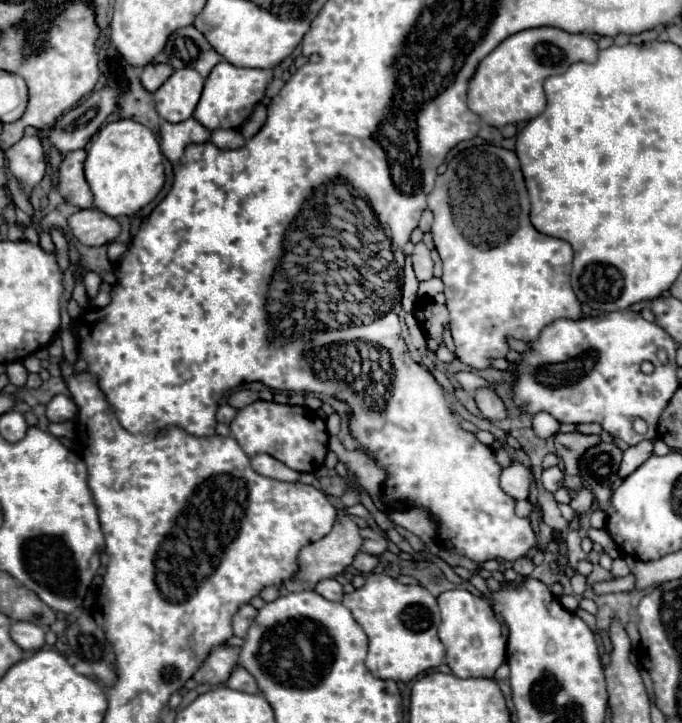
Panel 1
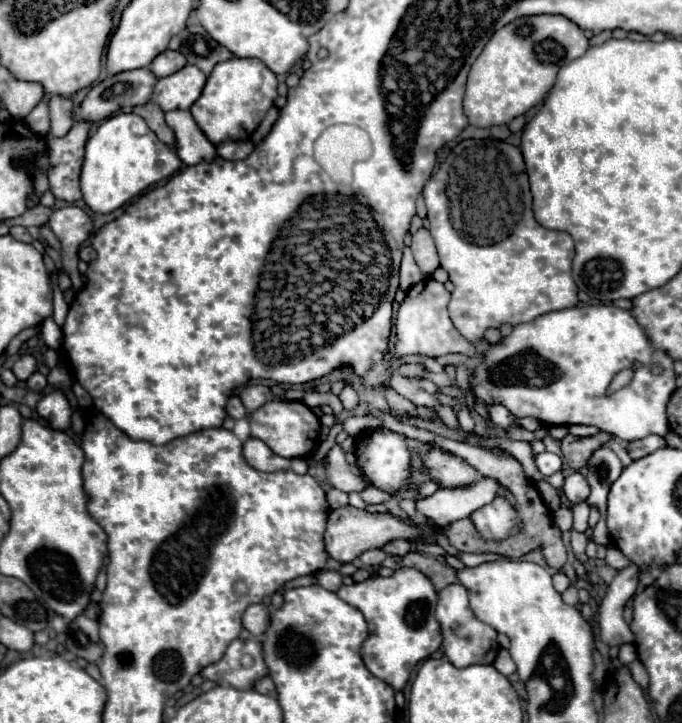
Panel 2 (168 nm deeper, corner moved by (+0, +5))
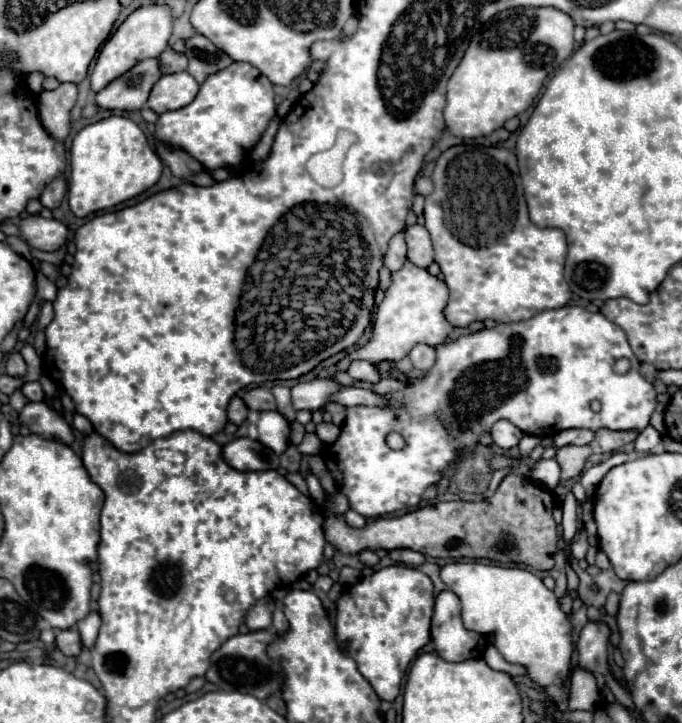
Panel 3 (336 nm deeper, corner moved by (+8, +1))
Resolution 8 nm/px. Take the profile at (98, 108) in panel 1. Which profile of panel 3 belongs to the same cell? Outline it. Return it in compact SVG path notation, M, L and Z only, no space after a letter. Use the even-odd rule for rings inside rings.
M148 58L138 62L124 76L110 82L102 92L96 94L96 104L106 110L140 110L156 80L162 76L158 58Z

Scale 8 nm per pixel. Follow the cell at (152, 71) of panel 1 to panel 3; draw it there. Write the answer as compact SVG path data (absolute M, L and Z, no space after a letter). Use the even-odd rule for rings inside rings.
M172 48L164 50L160 54L160 68L162 68L162 74L172 74L172 72L182 72L188 68L188 58Z

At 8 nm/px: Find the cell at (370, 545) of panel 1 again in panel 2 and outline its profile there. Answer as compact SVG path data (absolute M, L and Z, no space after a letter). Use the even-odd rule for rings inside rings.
M392 540L382 550L386 554L392 554L392 556L404 556L404 554L410 552L410 548L412 548L412 544L408 540Z

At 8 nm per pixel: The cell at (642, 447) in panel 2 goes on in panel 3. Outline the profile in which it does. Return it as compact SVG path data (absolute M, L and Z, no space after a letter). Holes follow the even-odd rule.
M648 426L644 428L644 432L638 434L638 438L634 440L634 450L636 452L652 452L658 448L658 444L662 442L662 434L654 428L654 426Z

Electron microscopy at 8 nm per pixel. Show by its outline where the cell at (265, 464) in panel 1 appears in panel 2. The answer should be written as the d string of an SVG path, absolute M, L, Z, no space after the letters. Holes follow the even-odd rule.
M250 438L244 444L244 458L252 468L260 472L280 472L280 470L290 470L292 466L292 460L274 454L262 440L256 438Z

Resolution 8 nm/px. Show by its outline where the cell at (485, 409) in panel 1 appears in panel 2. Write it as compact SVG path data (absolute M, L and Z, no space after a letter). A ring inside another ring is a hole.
M490 404L488 406L488 412L490 412L490 422L500 426L500 428L506 428L506 426L514 426L514 416L508 412L508 408L504 408L502 404Z

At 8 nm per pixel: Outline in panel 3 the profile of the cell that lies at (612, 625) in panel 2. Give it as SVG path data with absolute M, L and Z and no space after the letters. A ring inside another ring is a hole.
M588 622L578 638L578 668L604 674L608 670L608 638L610 630L604 622Z

